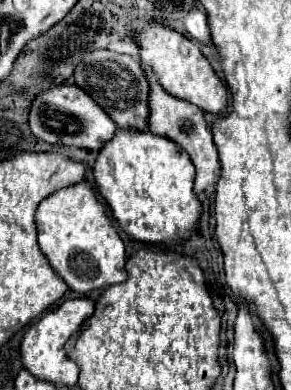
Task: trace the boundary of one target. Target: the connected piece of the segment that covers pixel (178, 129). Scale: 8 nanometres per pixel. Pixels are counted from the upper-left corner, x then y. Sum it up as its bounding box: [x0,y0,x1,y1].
[147,71,219,195]

